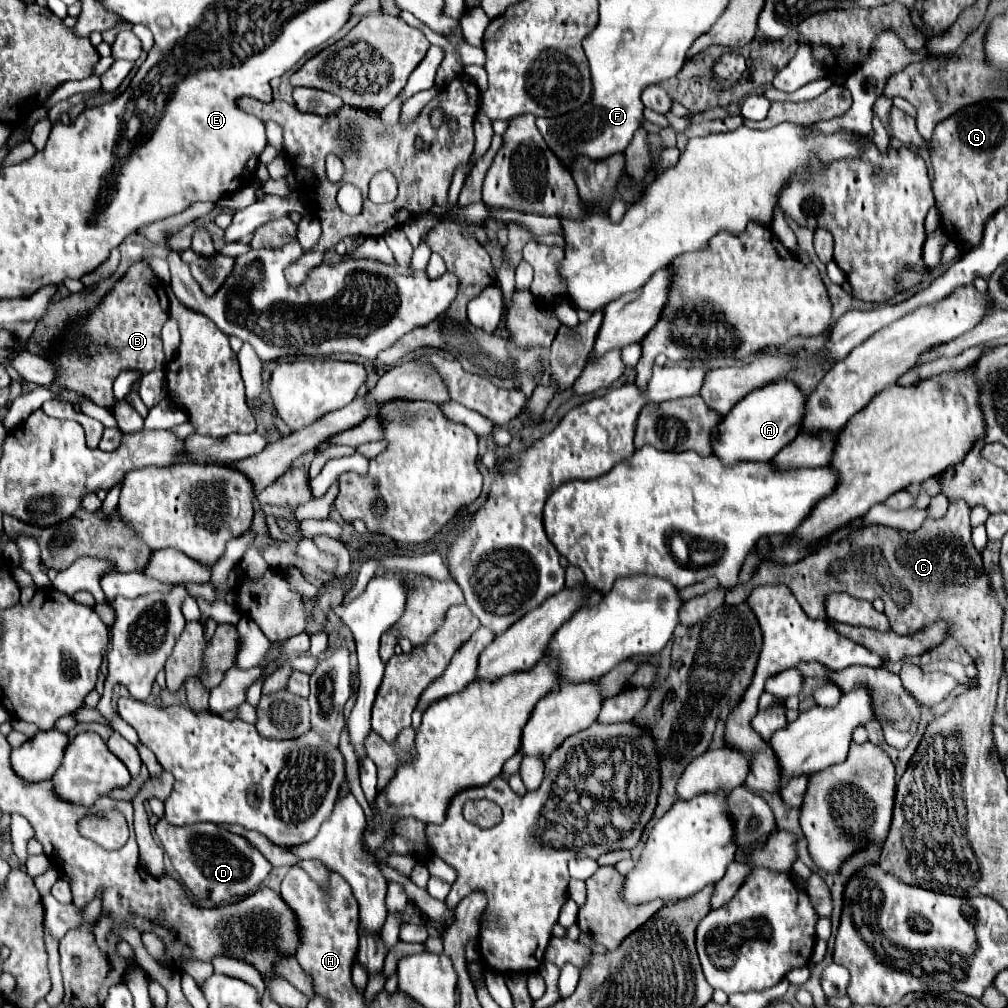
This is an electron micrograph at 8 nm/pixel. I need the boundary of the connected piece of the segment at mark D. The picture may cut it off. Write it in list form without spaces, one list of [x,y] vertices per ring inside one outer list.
[[[159,819],[155,825],[155,833],[161,839],[175,871],[179,873],[179,879],[199,899],[223,903],[231,897],[251,895],[271,871],[271,863],[255,845],[251,845],[245,837],[229,833],[215,823],[193,823],[179,827],[169,825],[165,819]]]

